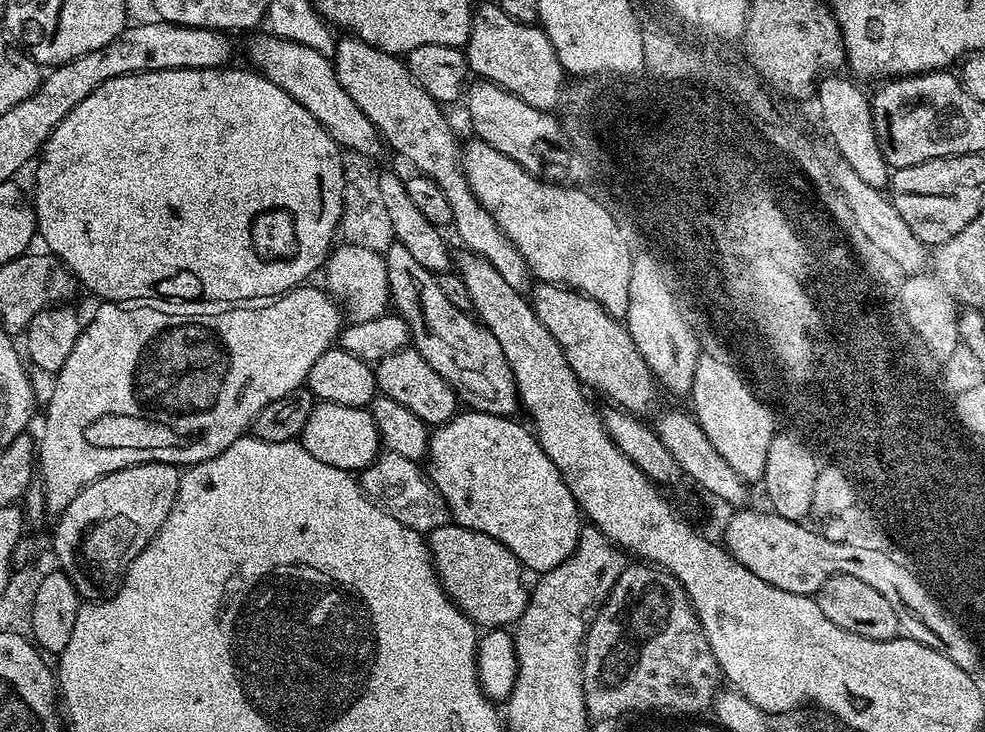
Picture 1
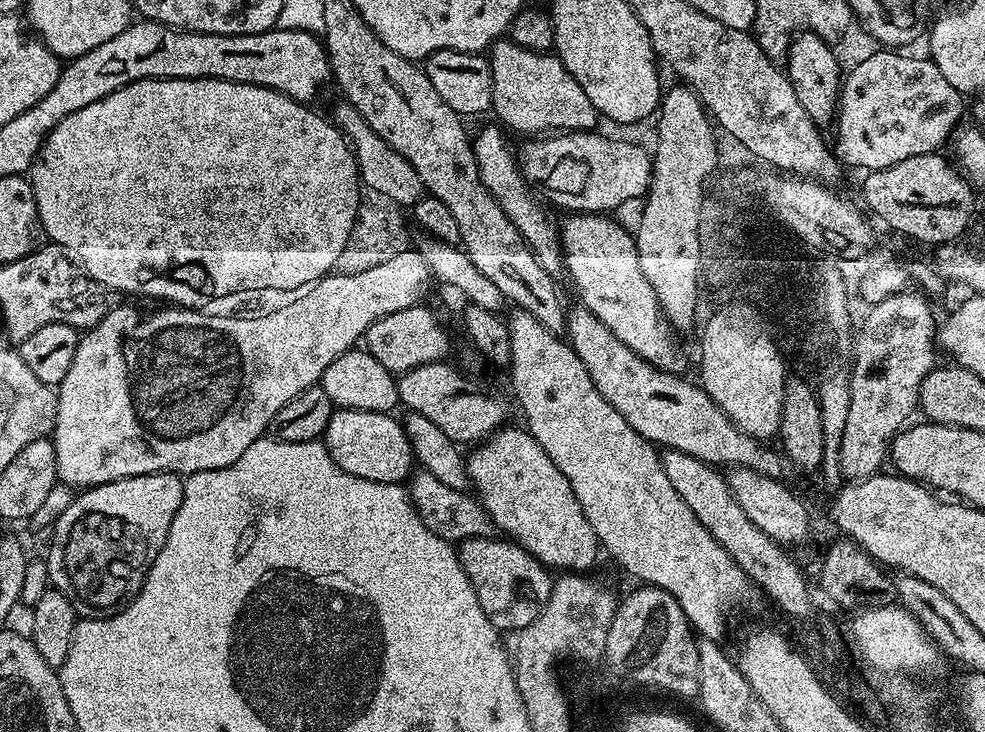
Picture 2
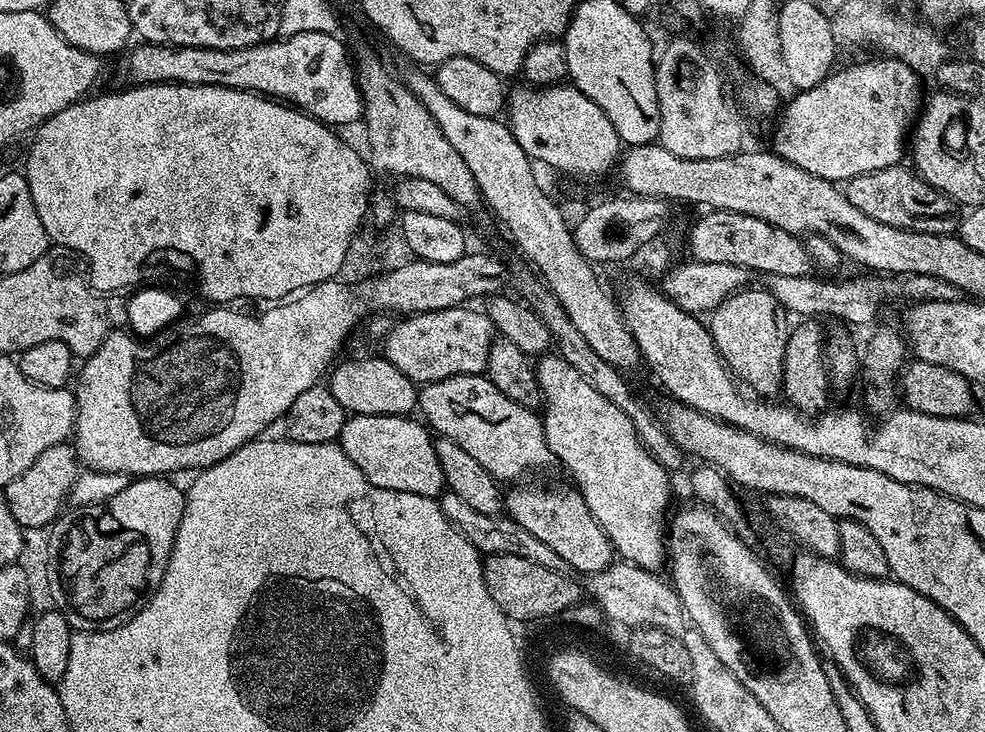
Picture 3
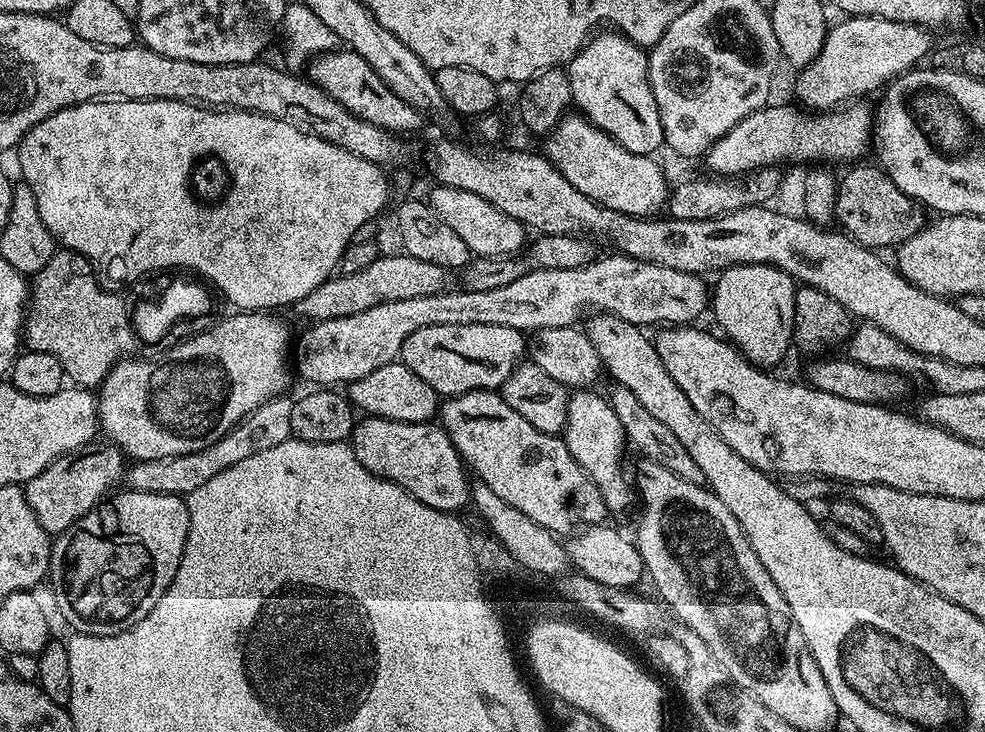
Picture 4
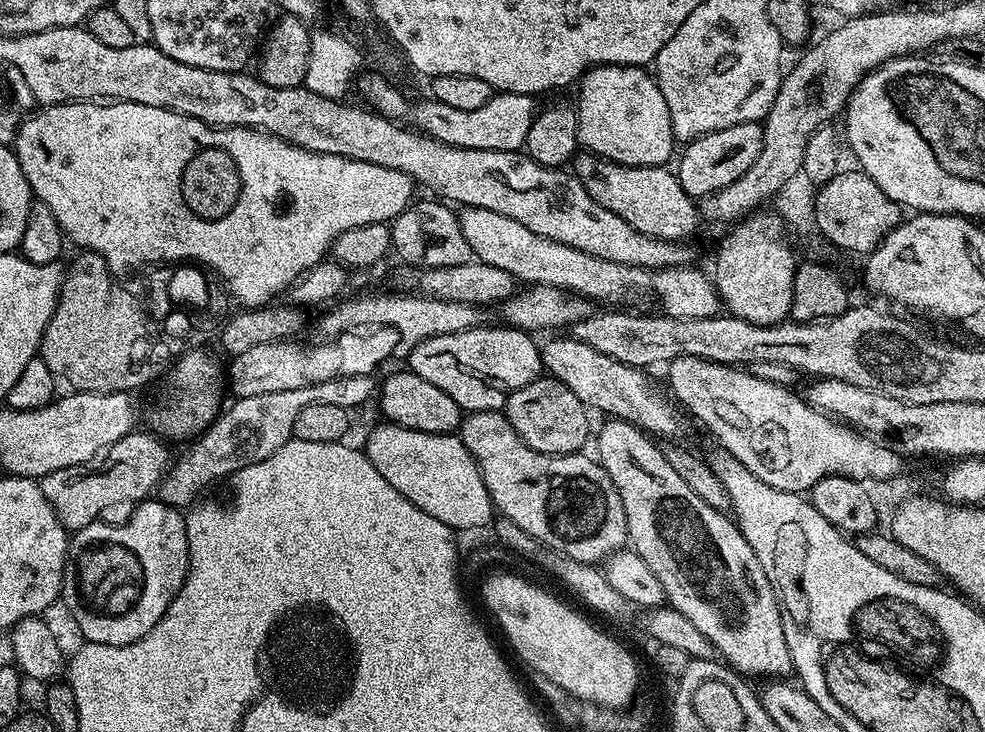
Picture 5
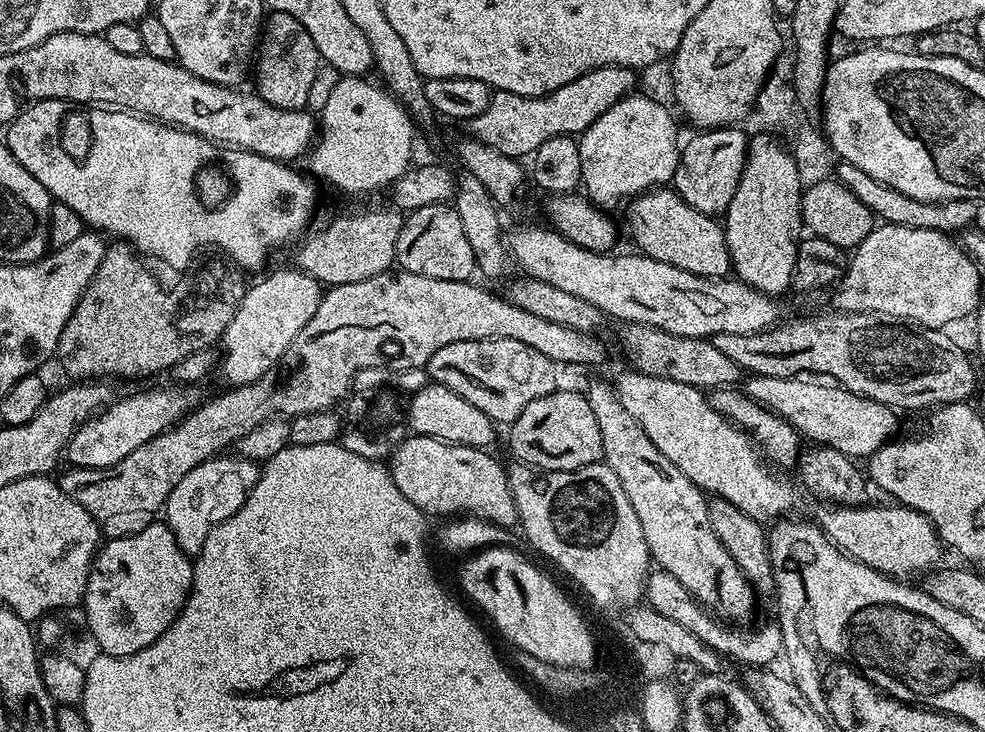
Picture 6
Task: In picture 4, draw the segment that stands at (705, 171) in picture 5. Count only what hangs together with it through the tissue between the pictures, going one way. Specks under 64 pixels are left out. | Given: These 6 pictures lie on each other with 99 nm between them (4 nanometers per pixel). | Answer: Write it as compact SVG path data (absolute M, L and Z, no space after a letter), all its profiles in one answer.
M852 102L839 110L815 114L809 114L799 107L791 108L788 104L774 104L759 108L754 114L742 118L742 122L722 134L722 138L718 138L718 142L708 148L706 159L708 168L712 171L709 173L720 178L736 178L741 175L739 172L748 174L753 170L779 165L779 160L856 162L867 148L869 151L873 143L874 112L864 102Z

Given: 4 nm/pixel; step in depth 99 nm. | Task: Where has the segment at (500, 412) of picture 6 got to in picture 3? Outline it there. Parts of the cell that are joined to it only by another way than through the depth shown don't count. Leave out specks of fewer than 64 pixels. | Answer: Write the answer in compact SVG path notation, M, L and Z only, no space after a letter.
M476 306L418 312L397 319L400 321L393 328L391 325L383 337L384 359L398 366L398 370L402 370L402 374L406 374L406 378L410 378L418 386L451 376L474 376L483 373L488 366L494 329L483 310L472 307Z

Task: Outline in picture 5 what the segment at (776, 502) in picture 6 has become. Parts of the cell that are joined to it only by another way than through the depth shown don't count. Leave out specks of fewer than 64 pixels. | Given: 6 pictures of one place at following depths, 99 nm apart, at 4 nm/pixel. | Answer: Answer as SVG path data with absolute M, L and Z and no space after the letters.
M571 335L557 336L560 336L557 340L550 341L546 346L543 345L543 367L551 379L562 382L567 388L574 390L574 394L583 402L585 408L589 410L597 408L598 411L605 412L603 414L605 417L635 424L636 427L644 429L656 438L683 434L684 424L680 421L681 409L648 381L647 371L618 362L594 350L594 346L586 346L586 342L572 339Z

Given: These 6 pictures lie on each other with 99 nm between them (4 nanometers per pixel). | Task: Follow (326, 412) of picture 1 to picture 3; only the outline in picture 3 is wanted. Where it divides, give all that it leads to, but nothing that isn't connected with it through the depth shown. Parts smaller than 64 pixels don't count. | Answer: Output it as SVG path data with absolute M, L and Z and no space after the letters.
M352 414L344 421L338 443L340 449L346 454L346 458L350 458L350 462L354 462L354 466L358 466L358 470L362 470L362 474L366 474L366 478L370 482L374 482L374 486L436 498L446 488L442 466L438 462L438 454L436 453L436 440L433 433L427 427L422 426L419 419L416 419L417 421L412 419L416 418L411 415L357 416Z

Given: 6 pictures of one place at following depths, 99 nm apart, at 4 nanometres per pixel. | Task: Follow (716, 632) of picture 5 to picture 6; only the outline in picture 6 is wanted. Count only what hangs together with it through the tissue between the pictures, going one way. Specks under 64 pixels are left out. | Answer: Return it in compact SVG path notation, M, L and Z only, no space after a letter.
M592 380L586 387L586 395L590 402L590 410L594 410L594 418L598 422L598 430L602 434L602 457L603 463L618 474L618 482L622 482L622 490L626 490L626 498L630 498L630 506L634 506L634 514L638 514L638 522L642 524L642 534L646 538L649 557L656 560L661 571L674 574L682 586L698 601L703 604L709 612L718 620L736 626L739 620L748 620L752 616L752 611L756 608L757 593L754 591L752 583L742 574L742 570L730 556L722 542L715 536L711 523L708 520L708 500L705 493L697 488L650 438L642 430L640 423L632 417L618 402L615 387L604 380Z

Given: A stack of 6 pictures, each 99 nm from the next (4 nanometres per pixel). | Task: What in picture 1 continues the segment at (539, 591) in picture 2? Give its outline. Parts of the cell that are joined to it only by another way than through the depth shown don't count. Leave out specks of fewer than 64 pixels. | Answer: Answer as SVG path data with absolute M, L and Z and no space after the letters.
M455 522L427 533L426 539L432 567L445 594L472 619L473 624L484 630L504 630L522 618L530 595L529 585L524 585L526 572L520 560L514 558L502 542L490 538L490 534L464 528Z

